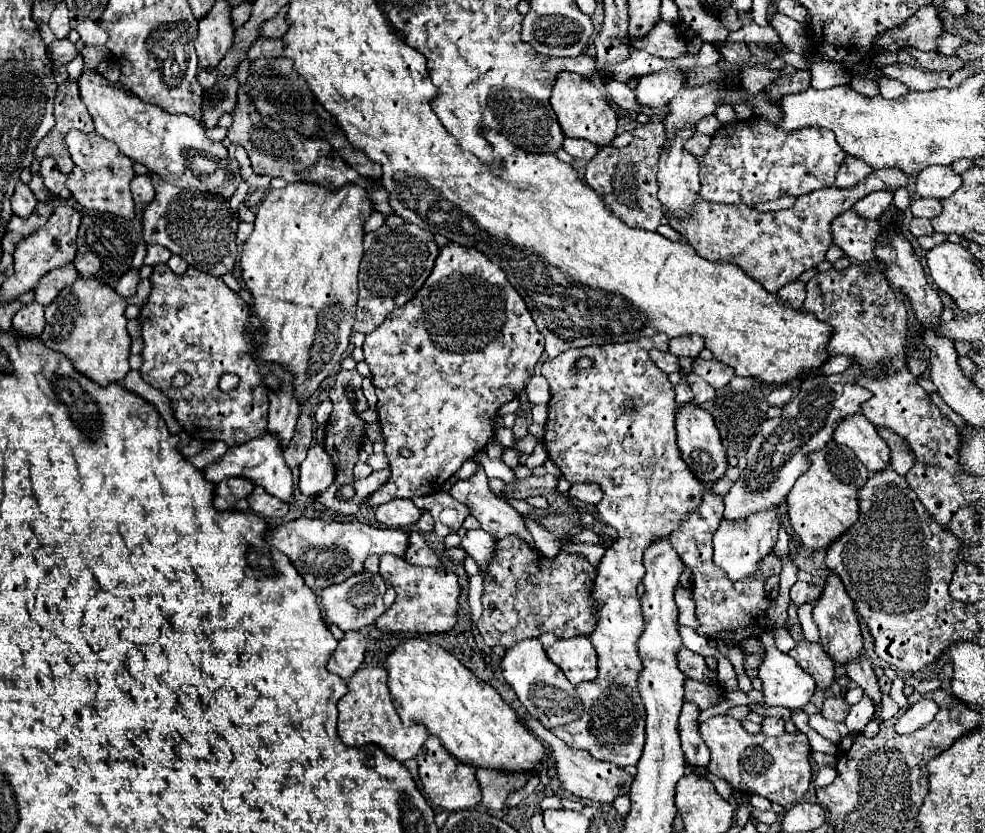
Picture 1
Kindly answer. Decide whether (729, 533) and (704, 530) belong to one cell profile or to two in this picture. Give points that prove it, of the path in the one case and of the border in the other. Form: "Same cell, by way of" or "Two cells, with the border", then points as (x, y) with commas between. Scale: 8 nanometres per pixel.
Two cells, with the border (723, 519), (721, 519), (719, 528), (713, 537), (712, 560), (714, 565), (726, 573)

